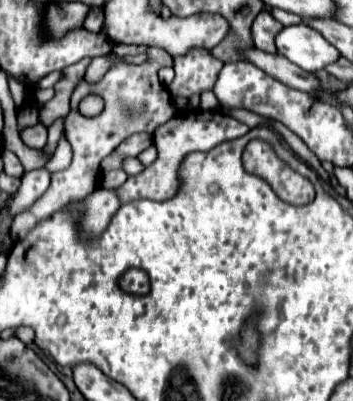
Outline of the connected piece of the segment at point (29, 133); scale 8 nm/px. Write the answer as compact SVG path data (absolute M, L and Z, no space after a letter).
M37 123L33 127L25 127L25 131L21 133L21 141L27 145L27 147L33 147L33 149L43 149L45 143L47 143L47 127Z

